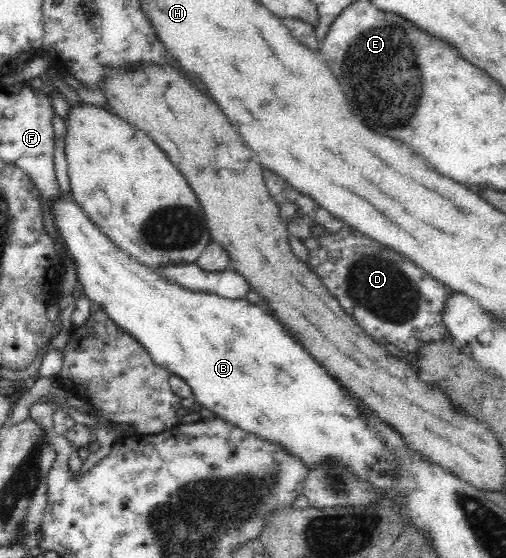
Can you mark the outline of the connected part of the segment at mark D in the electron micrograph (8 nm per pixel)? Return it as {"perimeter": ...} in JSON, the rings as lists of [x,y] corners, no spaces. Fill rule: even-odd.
{"perimeter":[[[264,169],[263,178],[269,196],[279,206],[283,202],[296,204],[298,217],[286,224],[288,232],[297,237],[309,251],[308,266],[321,278],[321,284],[337,299],[340,307],[365,330],[365,332],[379,344],[395,344],[397,348],[407,353],[417,350],[421,343],[432,343],[433,341],[449,336],[447,327],[443,324],[442,314],[445,308],[445,300],[451,296],[453,291],[447,285],[433,278],[419,266],[415,266],[407,256],[393,252],[391,248],[385,248],[383,244],[360,234],[353,230],[341,219],[320,207],[315,199],[295,190],[287,184],[287,181],[280,178],[272,170]],[[313,225],[324,226],[324,234],[318,239],[311,235],[310,227]]]}

